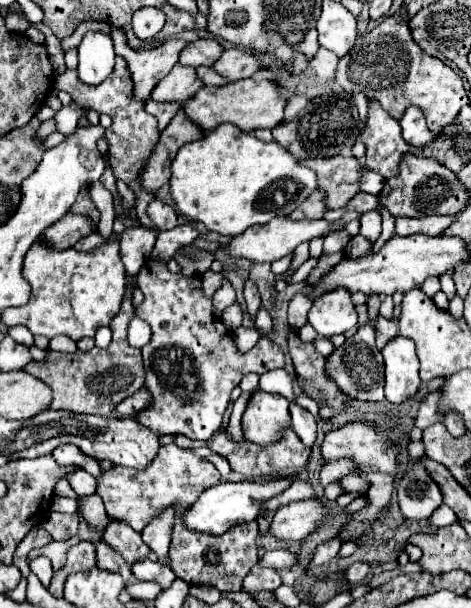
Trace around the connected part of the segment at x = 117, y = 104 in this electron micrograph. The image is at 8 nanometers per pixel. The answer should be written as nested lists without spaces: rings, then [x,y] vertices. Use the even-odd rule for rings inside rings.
[[[116,56],[114,72],[100,86],[84,86],[82,82],[78,82],[77,72],[73,69],[67,69],[64,74],[56,76],[54,85],[59,91],[68,92],[84,108],[94,108],[96,112],[108,114],[112,118],[112,126],[104,134],[104,140],[108,142],[112,172],[118,180],[126,182],[134,190],[134,194],[136,194],[136,216],[140,218],[140,222],[144,226],[152,226],[150,218],[146,216],[146,206],[154,200],[154,194],[140,190],[138,172],[140,172],[142,164],[146,162],[146,158],[150,156],[150,152],[154,150],[154,144],[158,142],[160,134],[156,130],[156,118],[150,116],[144,110],[144,102],[138,102],[138,100],[132,98],[132,80],[130,80],[130,72],[126,68],[126,60],[122,56]]]

